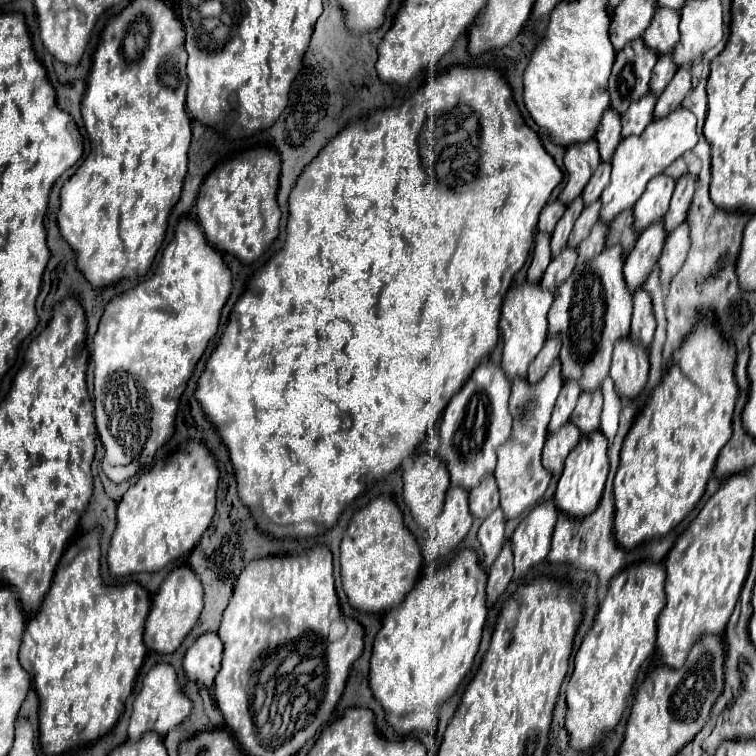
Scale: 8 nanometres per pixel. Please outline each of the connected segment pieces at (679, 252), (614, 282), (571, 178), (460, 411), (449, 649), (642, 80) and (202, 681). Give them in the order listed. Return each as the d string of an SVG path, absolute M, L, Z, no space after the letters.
M684 221L680 227L676 227L662 249L662 255L658 259L660 265L660 283L668 285L672 281L672 277L680 271L680 267L686 261L686 253L690 249L690 227Z
M606 247L600 257L574 269L568 281L560 285L556 301L548 313L548 333L560 335L562 339L562 377L566 381L578 381L582 391L588 393L600 389L602 381L608 377L614 343L630 335L632 293L626 289L622 265L622 247Z
M588 141L584 145L570 145L564 155L564 167L568 171L568 181L560 193L560 201L570 205L586 187L596 167L602 163L596 141Z
M482 361L464 387L450 399L440 425L440 447L438 453L448 465L450 485L458 485L472 491L482 483L486 475L494 473L496 449L510 437L512 415L508 411L512 381L508 387L508 377L500 365L492 361Z
M464 549L456 555L456 559L446 565L444 569L436 571L420 578L420 581L416 583L416 587L412 589L412 593L408 593L408 597L404 599L404 603L400 603L396 609L390 609L382 621L382 627L374 639L374 649L372 649L372 657L370 657L370 673L368 673L368 683L370 683L370 689L372 689L372 695L376 697L376 701L382 705L382 709L386 711L386 723L394 727L394 731L398 733L410 733L410 731L426 731L432 721L436 719L436 709L440 705L444 705L456 691L456 687L460 685L460 681L466 677L466 673L470 671L472 663L474 663L474 657L478 653L478 647L480 647L480 639L482 639L482 629L484 629L484 621L486 621L486 613L488 609L484 607L484 585L486 585L486 569L478 563L478 555L472 551L472 549Z
M632 41L618 55L608 81L610 107L624 115L628 105L640 101L648 93L648 81L658 57L652 53L644 41Z
M204 633L204 637L198 637L184 657L186 677L206 689L212 689L222 667L222 651L224 645L216 633Z

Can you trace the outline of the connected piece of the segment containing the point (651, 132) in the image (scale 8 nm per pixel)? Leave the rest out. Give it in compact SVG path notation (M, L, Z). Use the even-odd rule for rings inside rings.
M684 107L674 109L668 117L660 119L660 121L652 121L644 129L642 135L632 135L632 137L622 139L614 153L614 159L612 159L612 181L600 195L600 201L602 201L600 221L608 225L618 213L632 209L634 203L644 193L648 181L652 177L660 175L670 163L674 163L678 157L682 157L686 151L690 151L696 143L698 143L696 115Z

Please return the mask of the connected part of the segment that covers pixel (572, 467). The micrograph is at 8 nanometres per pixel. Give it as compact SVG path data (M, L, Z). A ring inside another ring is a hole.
M594 431L588 435L582 435L580 443L572 449L572 453L566 459L564 473L558 481L558 489L554 495L554 503L560 511L570 515L572 519L584 519L590 515L604 491L604 483L608 477L608 441L602 431Z

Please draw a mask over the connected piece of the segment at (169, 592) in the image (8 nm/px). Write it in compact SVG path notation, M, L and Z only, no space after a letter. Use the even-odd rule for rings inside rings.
M176 567L162 581L158 593L152 599L152 607L150 607L146 629L144 629L144 643L148 645L148 649L162 655L174 653L182 645L184 637L198 623L202 607L204 607L204 593L200 589L200 579L192 573L190 567Z

